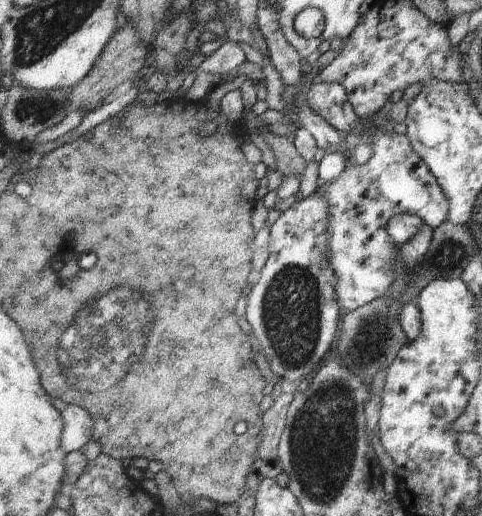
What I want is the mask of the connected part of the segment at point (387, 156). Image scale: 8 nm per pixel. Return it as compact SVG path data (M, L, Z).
M367 128L366 137L373 144L372 159L364 165L352 165L347 162L344 171L329 184L320 184L320 195L327 199L330 207L331 237L327 242L329 262L337 275L337 295L341 307L346 311L357 310L360 306L382 297L391 286L393 280L393 261L399 257L399 247L387 232L388 220L399 213L409 213L418 216L423 223L432 229L441 226L447 220L449 203L442 193L436 178L430 173L428 166L418 154L414 153L407 135L398 135L394 131L383 132Z

